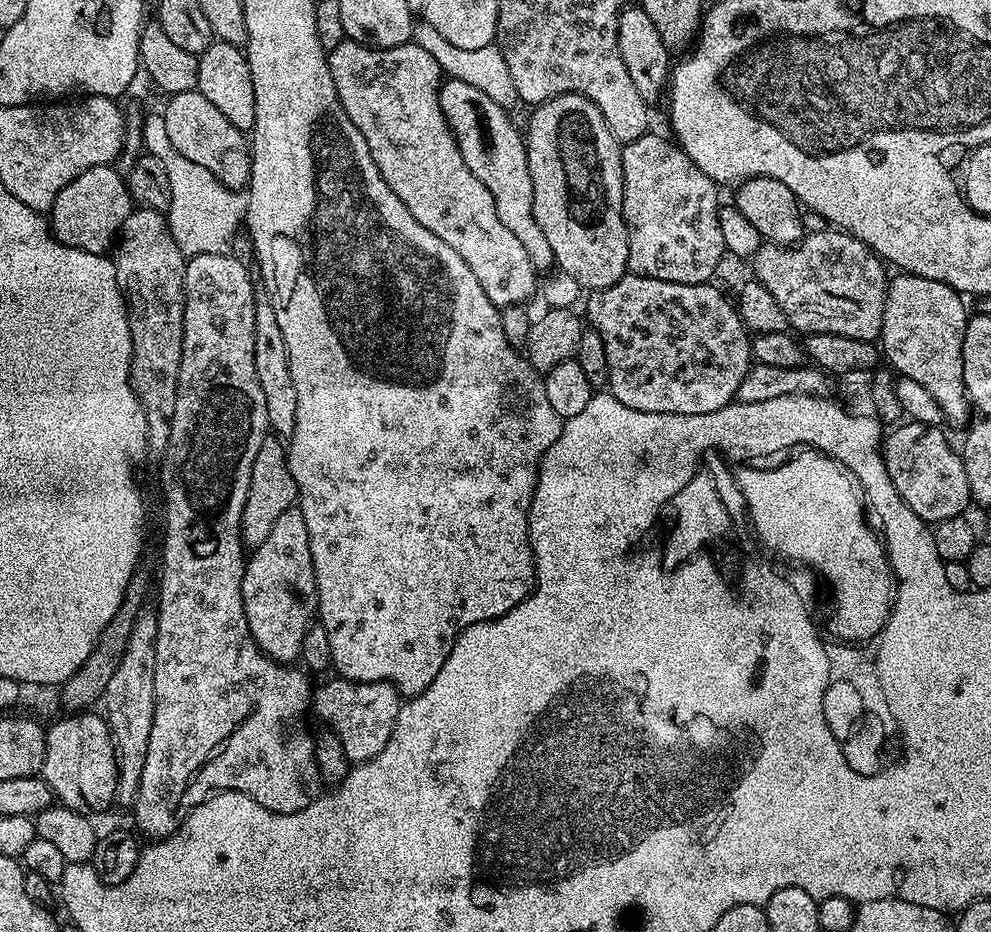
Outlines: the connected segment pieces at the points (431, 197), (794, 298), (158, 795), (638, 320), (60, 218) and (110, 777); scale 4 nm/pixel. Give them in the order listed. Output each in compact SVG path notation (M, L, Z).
M347 38L339 46L331 49L327 53L327 57L330 78L334 78L334 90L338 90L342 110L346 110L350 122L354 122L354 126L358 126L362 138L366 138L366 146L370 146L370 154L378 166L386 186L390 186L390 190L394 190L394 194L398 194L398 198L402 198L406 210L410 210L410 214L414 214L414 218L418 218L418 222L422 222L422 226L426 226L426 230L430 230L435 236L442 238L442 242L446 242L446 246L450 246L450 250L454 250L460 255L462 262L466 262L466 266L470 266L474 278L478 278L478 282L482 282L482 290L486 290L486 298L490 298L490 302L494 302L497 308L509 308L512 304L527 305L529 303L527 300L535 292L537 295L538 273L530 262L530 256L526 254L526 248L522 246L522 242L518 242L518 238L514 238L514 234L510 234L510 230L506 230L506 226L502 226L502 222L498 222L498 210L494 210L494 198L490 198L490 190L486 190L486 186L482 186L482 182L478 182L478 178L474 178L474 174L470 174L470 166L466 166L466 162L462 158L460 144L454 138L452 127L448 125L448 119L445 118L440 105L442 71L434 58L413 42L393 48L373 48Z
M828 230L832 232L812 232L809 231L799 244L791 246L781 246L778 244L761 243L760 248L756 251L755 256L751 257L752 264L751 275L759 284L766 286L766 290L770 290L770 294L774 294L774 302L778 302L778 306L782 306L782 310L786 314L789 325L793 329L797 328L800 334L811 334L821 332L822 334L834 334L835 336L845 336L846 338L858 338L859 340L875 341L879 337L882 330L882 314L884 313L884 299L888 293L888 280L884 276L885 265L875 252L867 248L867 246L858 238L854 238L849 232L843 230Z
M228 252L222 254L198 254L191 257L184 266L184 333L182 334L182 366L178 370L178 390L174 398L174 418L170 426L170 438L168 445L164 451L160 464L160 488L164 491L164 561L160 564L160 604L158 603L158 611L156 613L156 625L158 626L158 634L156 635L156 657L154 658L154 722L150 726L149 744L146 746L145 765L142 766L141 784L138 786L136 798L134 801L134 809L136 808L136 824L140 827L139 835L141 837L149 836L149 841L155 842L158 840L165 840L170 834L174 834L180 828L180 824L189 814L199 806L199 804L208 800L217 792L245 792L250 798L254 798L254 802L258 802L258 806L270 809L271 812L281 812L282 814L290 814L297 812L299 808L305 808L311 801L315 800L322 788L322 781L320 779L318 762L315 760L315 746L313 744L313 737L303 732L302 729L296 728L296 723L304 716L304 711L309 711L310 705L314 700L313 685L308 685L308 680L299 672L298 669L292 668L296 666L289 666L284 662L277 662L270 659L267 654L260 649L254 642L254 638L250 634L250 626L246 622L246 612L244 610L244 603L242 602L242 578L244 577L244 566L246 563L246 545L240 538L240 522L242 520L242 510L246 506L246 494L250 490L250 478L252 477L252 467L254 466L254 454L258 454L258 446L262 446L265 436L269 435L270 429L268 427L268 419L266 418L266 398L262 398L262 386L258 386L258 370L254 370L254 310L256 309L256 295L255 289L252 288L252 276L248 273L248 268L239 260L238 257L232 256Z
M624 275L614 286L602 288L591 293L588 300L588 320L591 331L602 338L602 346L606 346L606 366L608 367L607 391L612 392L613 401L622 406L630 406L630 410L642 410L654 414L710 414L714 410L722 410L727 404L736 400L738 386L742 386L742 378L752 368L754 359L750 333L745 328L737 305L732 304L715 288L715 283L683 284L682 282L666 282L662 278L649 276Z
M112 164L94 166L78 174L78 178L74 178L74 182L58 194L50 209L50 227L52 235L61 244L90 254L104 254L113 247L134 207L129 181L124 176L120 177L114 169Z
M85 710L79 714L68 714L47 729L48 745L42 779L48 783L53 797L63 807L93 814L104 812L116 800L117 768L116 748L112 742L111 730L103 715Z

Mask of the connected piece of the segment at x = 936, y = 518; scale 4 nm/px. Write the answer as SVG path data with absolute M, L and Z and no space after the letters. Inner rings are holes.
M904 422L893 427L889 431L893 432L889 436L887 433L882 440L884 465L890 474L890 482L894 482L894 490L898 490L902 502L906 502L906 506L910 506L910 510L914 510L914 514L918 514L918 518L927 520L932 526L939 524L941 520L946 518L965 515L969 511L968 504L970 505L972 500L970 482L964 469L961 453L957 449L956 452L952 449L951 442L944 437L944 430L943 427L935 424Z

